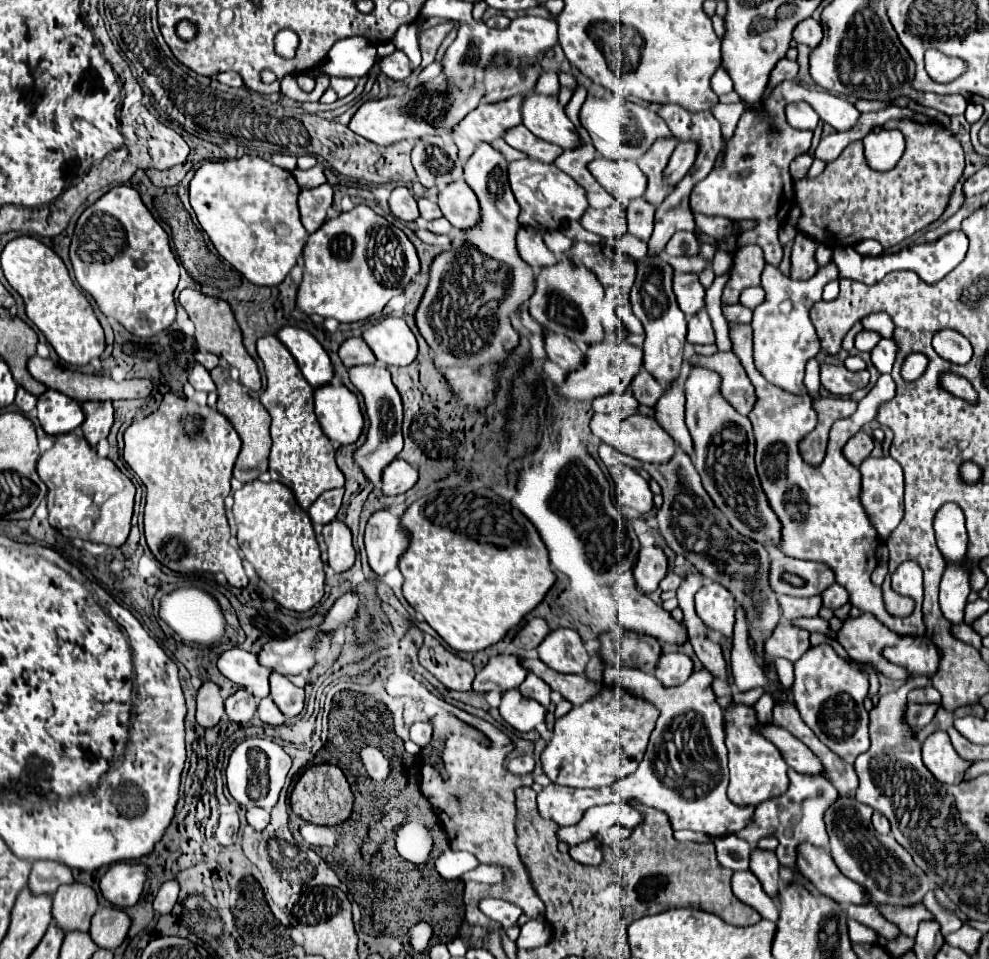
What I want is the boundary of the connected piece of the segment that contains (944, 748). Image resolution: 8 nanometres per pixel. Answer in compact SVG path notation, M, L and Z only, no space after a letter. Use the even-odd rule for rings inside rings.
M933 732L923 742L923 764L943 784L959 784L963 772L971 766L953 750L947 732Z

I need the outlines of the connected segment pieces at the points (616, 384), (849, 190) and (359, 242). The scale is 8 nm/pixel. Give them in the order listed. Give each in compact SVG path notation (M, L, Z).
M603 340L595 346L587 346L587 366L583 370L575 370L575 374L567 374L565 382L553 384L553 392L565 398L573 400L593 400L597 396L619 392L623 394L629 388L629 382L639 372L639 366L643 362L643 352L637 346L631 346L629 342L611 342Z
M894 120L884 124L885 129L899 129L905 136L905 152L897 166L889 172L873 172L863 156L863 144L851 142L837 160L825 166L821 176L797 180L795 182L795 202L801 210L797 230L811 236L813 240L825 244L825 246L843 246L849 242L859 242L873 238L881 242L883 248L897 246L903 242L903 238L913 236L915 232L927 228L931 222L935 222L947 208L953 188L959 182L963 174L963 148L961 144L943 128L933 126L921 126L911 120Z
M355 206L349 212L341 212L337 218L327 220L317 232L309 234L303 248L303 280L297 288L297 308L305 314L319 314L323 318L335 318L339 322L357 322L373 314L379 314L385 304L403 292L405 284L419 272L419 258L415 246L403 230L393 226L383 216L375 214L369 206Z

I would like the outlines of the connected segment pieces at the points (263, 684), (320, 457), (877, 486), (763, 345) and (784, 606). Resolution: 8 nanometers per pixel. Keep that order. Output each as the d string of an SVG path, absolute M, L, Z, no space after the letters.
M231 648L221 654L217 666L223 676L243 686L257 700L269 696L269 676L273 670L259 666L259 660L255 654L241 648Z
M263 336L257 340L257 354L265 364L267 376L267 388L259 400L273 418L269 474L275 482L291 488L299 506L307 510L325 490L341 488L345 484L345 476L335 464L335 450L331 448L331 440L325 436L317 422L313 410L313 390L307 386L303 374L299 374L299 366L291 352L275 336Z
M891 456L867 458L861 466L863 486L861 486L861 504L869 516L871 526L877 530L879 538L889 538L889 534L899 526L903 518L903 470Z
M833 262L821 266L807 280L791 280L783 276L777 266L765 264L761 274L761 286L765 290L765 302L753 310L753 358L757 370L775 386L791 394L807 394L803 384L805 364L813 358L821 346L815 334L809 310L815 302L821 300L821 290L827 282L837 278L837 266Z
M779 596L779 606L783 612L783 618L787 620L801 618L801 616L817 616L821 608L821 598L819 596L809 596L809 598Z

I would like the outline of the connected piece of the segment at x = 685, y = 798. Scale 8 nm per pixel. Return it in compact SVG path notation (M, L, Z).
M607 666L603 670L605 684L623 686L627 692L655 704L661 712L657 726L651 732L647 752L631 780L619 780L607 788L595 790L549 784L537 796L541 816L557 822L559 826L573 826L591 806L637 800L643 806L663 810L671 818L673 830L693 830L711 838L719 838L745 828L753 816L753 808L739 808L727 798L729 774L725 720L711 688L713 680L715 676L707 668L701 668L693 672L685 684L663 688L657 678L653 678L653 674L641 672L637 668Z

